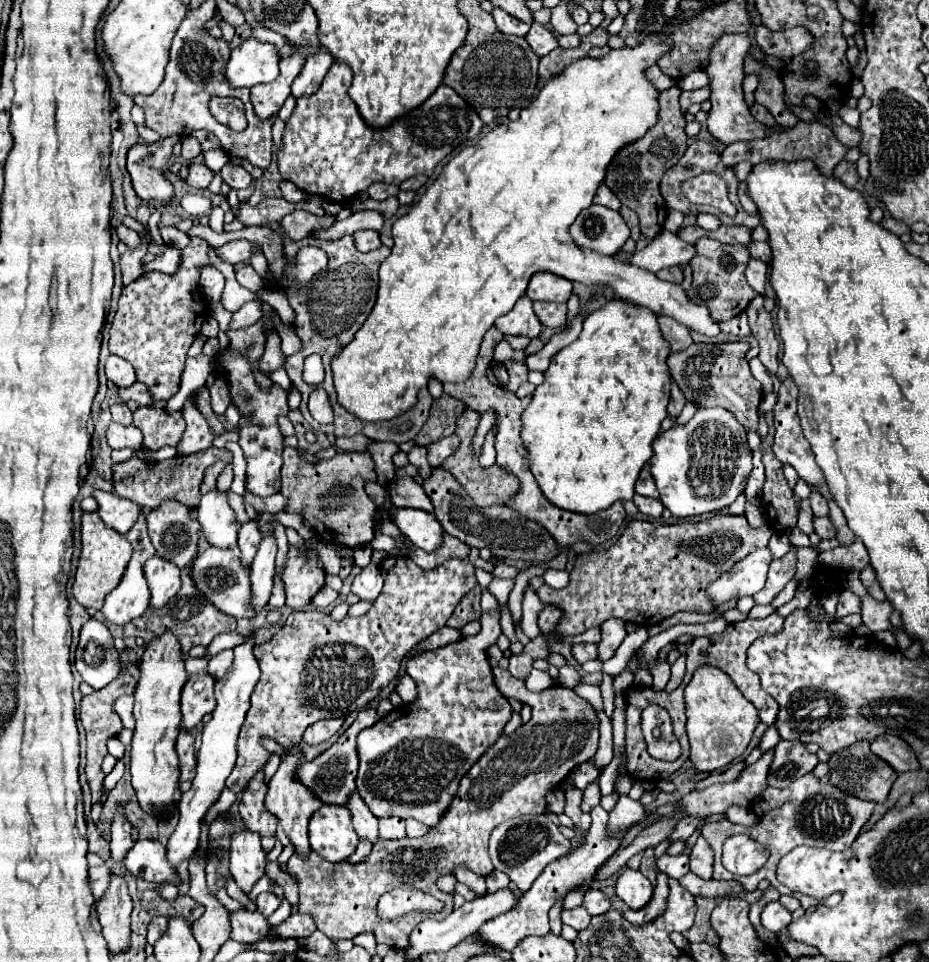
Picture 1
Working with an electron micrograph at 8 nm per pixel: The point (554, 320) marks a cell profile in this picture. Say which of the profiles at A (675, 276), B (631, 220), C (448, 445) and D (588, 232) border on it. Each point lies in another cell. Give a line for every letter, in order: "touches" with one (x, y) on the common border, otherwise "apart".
A: apart
B: apart
C: apart
D: apart

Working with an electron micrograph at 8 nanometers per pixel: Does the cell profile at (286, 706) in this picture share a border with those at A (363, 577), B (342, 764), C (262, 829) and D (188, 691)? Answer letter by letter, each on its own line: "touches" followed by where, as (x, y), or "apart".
A: touches (382, 583)
B: touches (364, 707)
C: touches (249, 781)
D: apart

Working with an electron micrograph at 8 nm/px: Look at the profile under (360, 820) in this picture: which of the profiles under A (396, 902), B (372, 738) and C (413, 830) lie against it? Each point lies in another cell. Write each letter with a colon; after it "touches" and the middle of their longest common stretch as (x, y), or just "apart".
A: apart
B: touches (367, 805)
C: apart

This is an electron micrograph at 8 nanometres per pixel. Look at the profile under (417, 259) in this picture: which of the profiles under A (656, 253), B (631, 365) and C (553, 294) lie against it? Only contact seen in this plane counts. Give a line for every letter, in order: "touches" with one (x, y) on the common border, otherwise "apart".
A: touches (642, 268)
B: touches (637, 304)
C: touches (549, 272)

